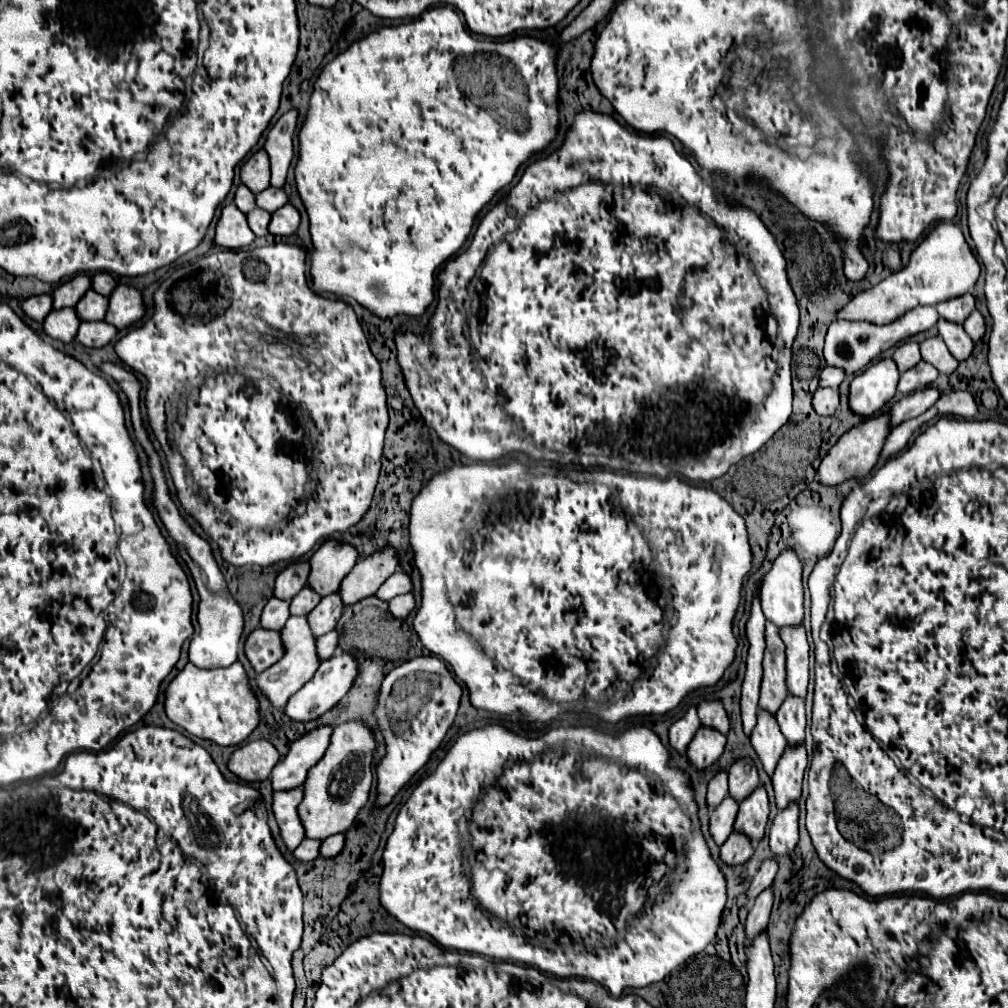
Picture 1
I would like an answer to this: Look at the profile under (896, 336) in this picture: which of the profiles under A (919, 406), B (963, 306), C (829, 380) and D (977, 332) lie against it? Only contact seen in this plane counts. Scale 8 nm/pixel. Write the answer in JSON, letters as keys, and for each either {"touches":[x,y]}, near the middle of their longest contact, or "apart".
{"A":"apart","B":{"touches":[937,311]},"C":{"touches":[838,367]},"D":"apart"}

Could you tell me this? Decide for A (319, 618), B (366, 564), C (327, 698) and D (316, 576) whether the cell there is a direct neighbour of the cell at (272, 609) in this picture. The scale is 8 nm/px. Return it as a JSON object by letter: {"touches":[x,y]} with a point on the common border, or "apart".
{"A":"apart","B":"apart","C":"apart","D":"apart"}

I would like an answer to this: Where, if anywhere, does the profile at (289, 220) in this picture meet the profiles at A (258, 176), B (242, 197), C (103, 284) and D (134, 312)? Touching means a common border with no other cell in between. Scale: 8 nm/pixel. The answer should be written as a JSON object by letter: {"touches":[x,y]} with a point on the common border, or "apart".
{"A":"apart","B":"apart","C":"apart","D":"apart"}

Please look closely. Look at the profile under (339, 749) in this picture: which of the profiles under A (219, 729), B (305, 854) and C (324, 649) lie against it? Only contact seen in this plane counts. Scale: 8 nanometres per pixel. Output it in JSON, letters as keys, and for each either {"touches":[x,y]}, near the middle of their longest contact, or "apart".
{"A":"apart","B":{"touches":[313,838]},"C":"apart"}

